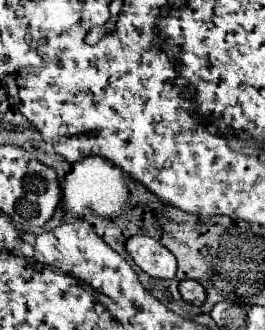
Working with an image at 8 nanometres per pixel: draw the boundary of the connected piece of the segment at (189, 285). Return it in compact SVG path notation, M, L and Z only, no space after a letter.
M182 281L180 295L186 303L192 303L192 305L202 305L206 301L206 291L202 289L202 285L198 285L198 281Z

